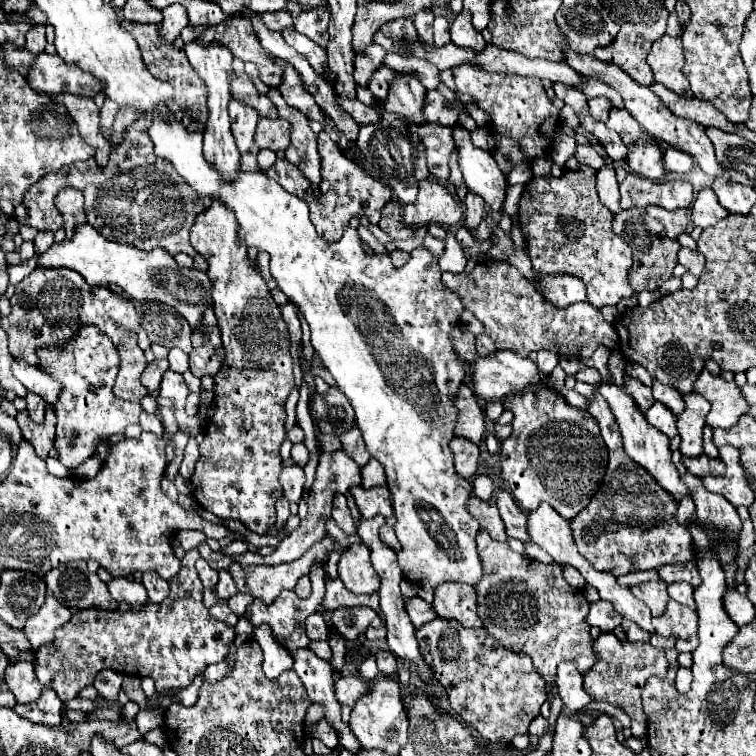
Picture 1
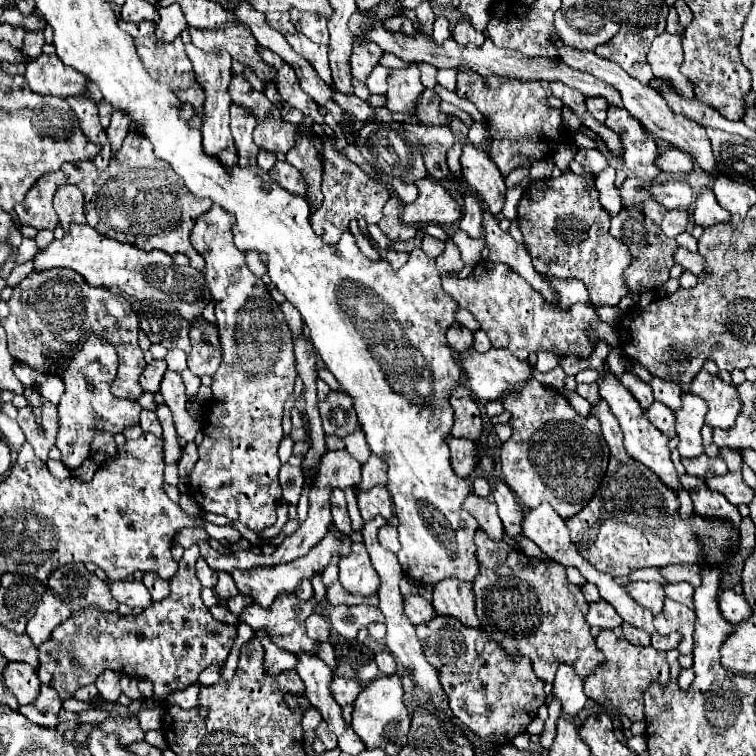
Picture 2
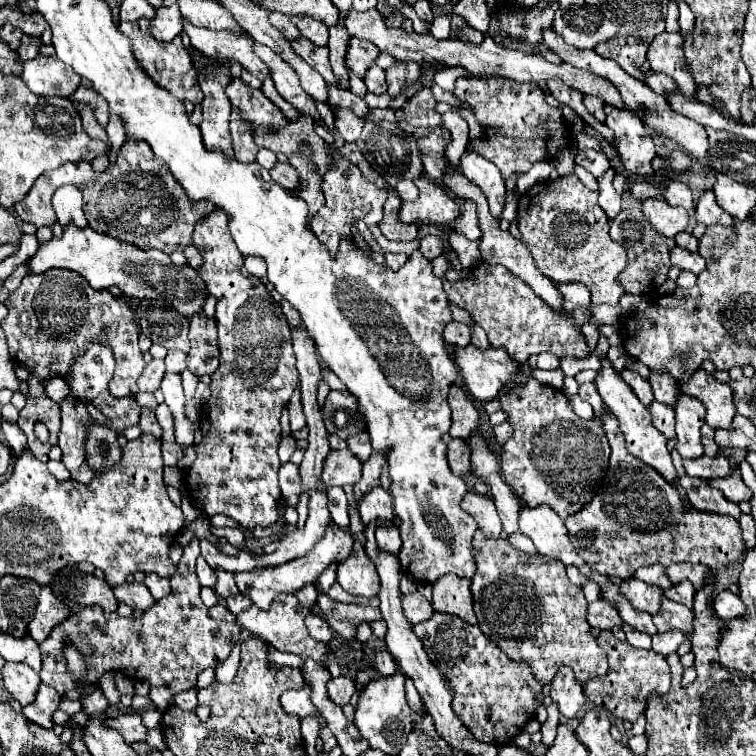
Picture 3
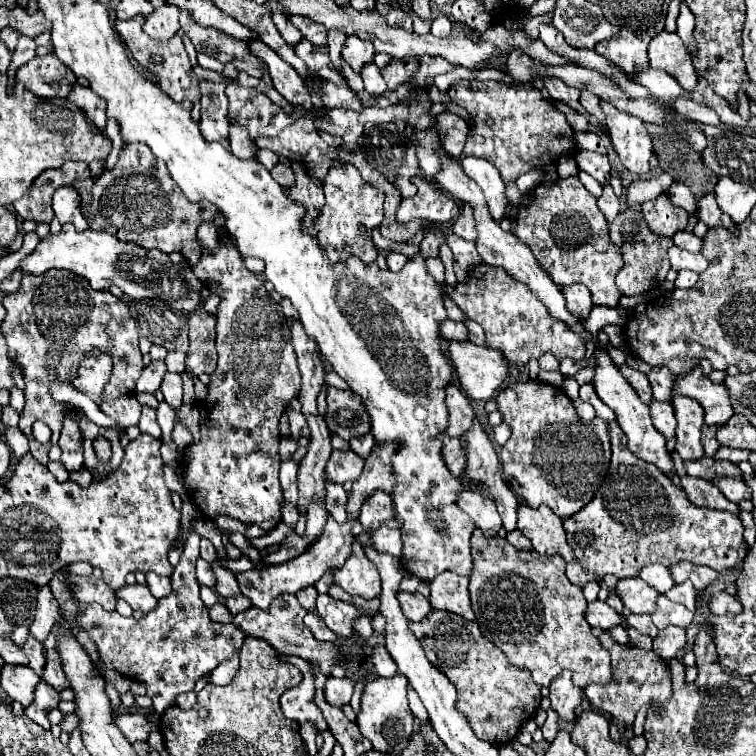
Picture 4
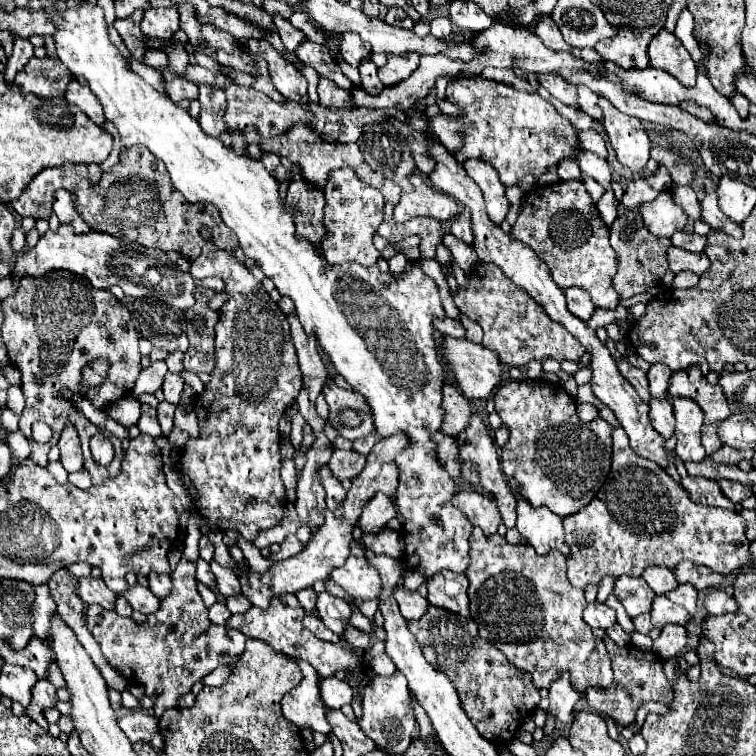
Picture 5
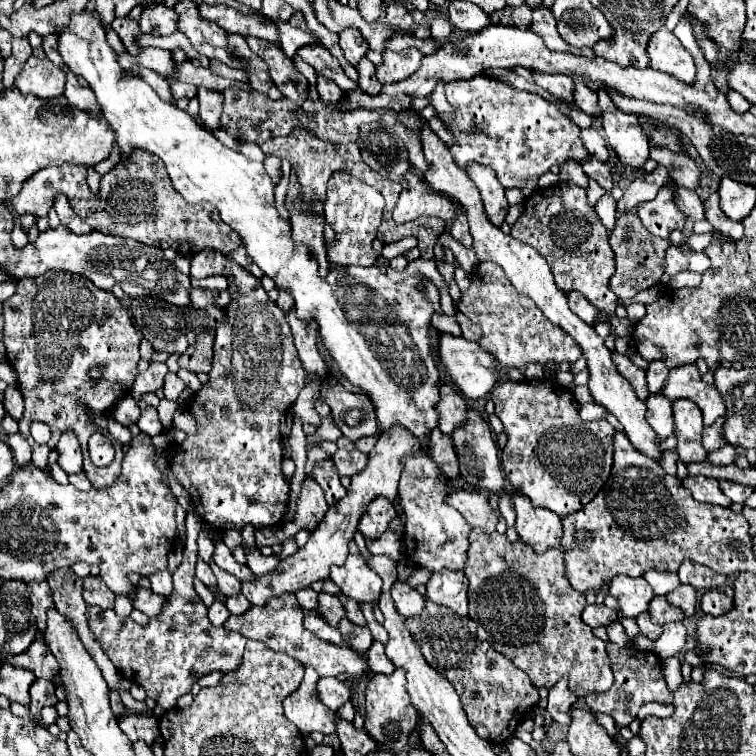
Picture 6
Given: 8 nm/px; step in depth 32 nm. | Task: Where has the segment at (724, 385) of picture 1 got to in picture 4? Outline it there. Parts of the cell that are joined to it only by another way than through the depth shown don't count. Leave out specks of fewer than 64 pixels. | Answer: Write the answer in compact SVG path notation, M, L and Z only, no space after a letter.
M700 366L694 368L694 372L688 372L686 376L676 378L674 394L682 394L682 396L698 400L706 412L708 426L724 426L734 414L728 388L724 384L712 382L702 372Z

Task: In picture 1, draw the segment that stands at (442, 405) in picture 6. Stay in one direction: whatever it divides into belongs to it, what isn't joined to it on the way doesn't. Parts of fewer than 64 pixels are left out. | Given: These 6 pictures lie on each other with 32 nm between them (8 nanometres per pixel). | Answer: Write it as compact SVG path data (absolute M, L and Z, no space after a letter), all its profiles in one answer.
M462 386L456 396L456 404L460 410L460 416L458 416L458 428L454 430L454 434L480 444L482 434L486 430L486 422L474 390L470 386Z

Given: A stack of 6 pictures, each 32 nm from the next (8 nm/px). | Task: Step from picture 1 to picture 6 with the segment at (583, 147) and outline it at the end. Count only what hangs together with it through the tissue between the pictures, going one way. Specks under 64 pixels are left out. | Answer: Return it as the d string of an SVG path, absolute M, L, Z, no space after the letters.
M588 154L586 160L582 160L582 170L588 178L596 180L604 190L612 190L612 172L610 172L610 166L602 160L598 160L596 156Z

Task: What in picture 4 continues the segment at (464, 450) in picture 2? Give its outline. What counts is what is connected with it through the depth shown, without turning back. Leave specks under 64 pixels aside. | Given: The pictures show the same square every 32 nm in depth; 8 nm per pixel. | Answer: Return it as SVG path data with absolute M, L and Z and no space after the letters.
M442 436L442 442L444 442L442 454L444 454L444 460L446 460L450 472L454 476L462 476L466 470L466 454L464 454L464 448L460 444L460 438Z

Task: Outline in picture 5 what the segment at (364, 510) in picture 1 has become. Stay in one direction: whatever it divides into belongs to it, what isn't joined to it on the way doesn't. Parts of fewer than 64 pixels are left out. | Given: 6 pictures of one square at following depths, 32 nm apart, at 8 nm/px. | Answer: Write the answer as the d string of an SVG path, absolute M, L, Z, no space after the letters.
M382 492L374 494L374 498L362 508L362 516L358 520L358 524L362 526L362 532L370 532L376 534L380 532L388 520L392 520L396 516L394 510L394 502L384 496Z

